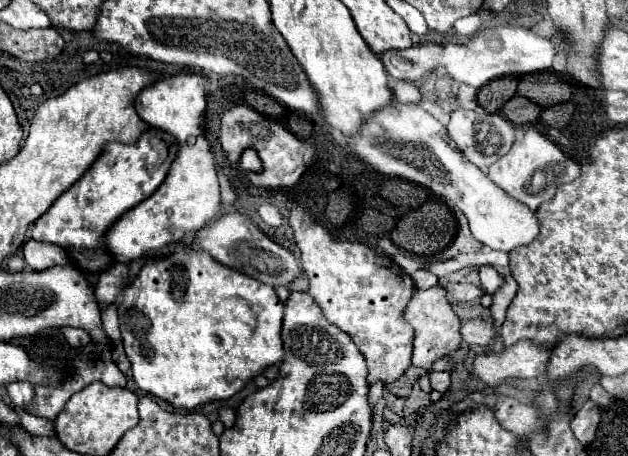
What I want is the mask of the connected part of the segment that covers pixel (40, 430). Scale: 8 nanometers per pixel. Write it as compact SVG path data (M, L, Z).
M17 408L16 410L19 414L21 425L23 425L31 435L48 437L55 437L57 435L54 423L50 420L33 416L21 408Z

